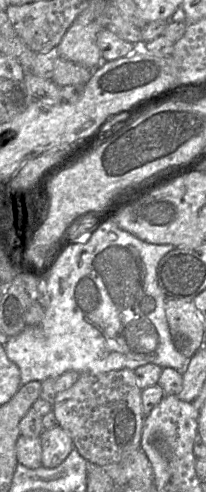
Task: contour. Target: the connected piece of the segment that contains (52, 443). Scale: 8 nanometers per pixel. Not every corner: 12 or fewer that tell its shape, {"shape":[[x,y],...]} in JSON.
{"shape":[[59,426],[39,436],[42,466],[55,468],[73,449]]}

